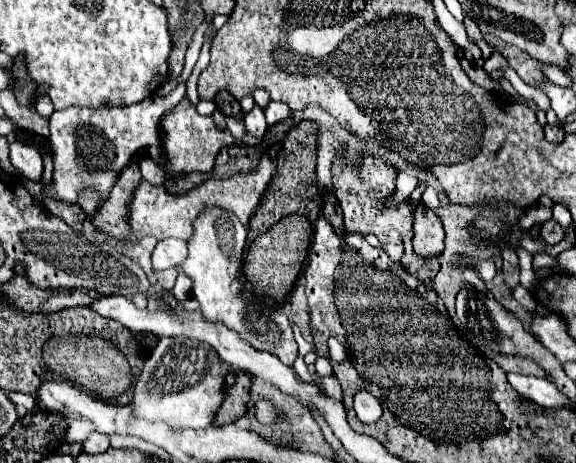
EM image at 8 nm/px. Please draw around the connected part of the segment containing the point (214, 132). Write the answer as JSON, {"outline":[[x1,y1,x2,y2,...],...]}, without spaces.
{"outline":[[186,98,176,108,172,108,170,116,164,116,160,120,160,138,162,134,164,134,162,146,166,152,166,160,162,160,162,168,168,178,178,178,190,172,210,172,218,152,234,142,228,130,218,130,212,118,200,116,196,112,196,106,192,106]]}

